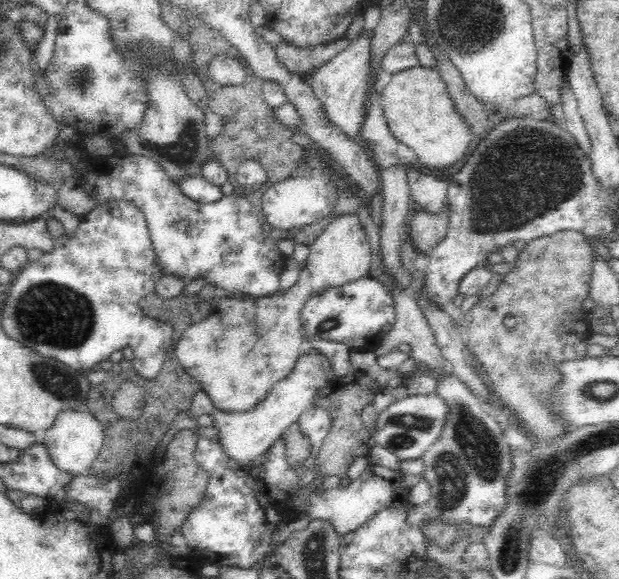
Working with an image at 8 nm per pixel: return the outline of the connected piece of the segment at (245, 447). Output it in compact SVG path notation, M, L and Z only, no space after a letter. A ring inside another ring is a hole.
M309 349L309 354L299 355L291 372L281 380L278 380L265 398L259 399L246 411L226 411L214 406L209 410L211 424L217 430L218 444L223 453L231 461L231 464L239 467L250 468L258 459L262 458L271 446L283 437L286 429L303 411L317 399L319 390L329 380L335 377L328 358L325 358L316 349Z

